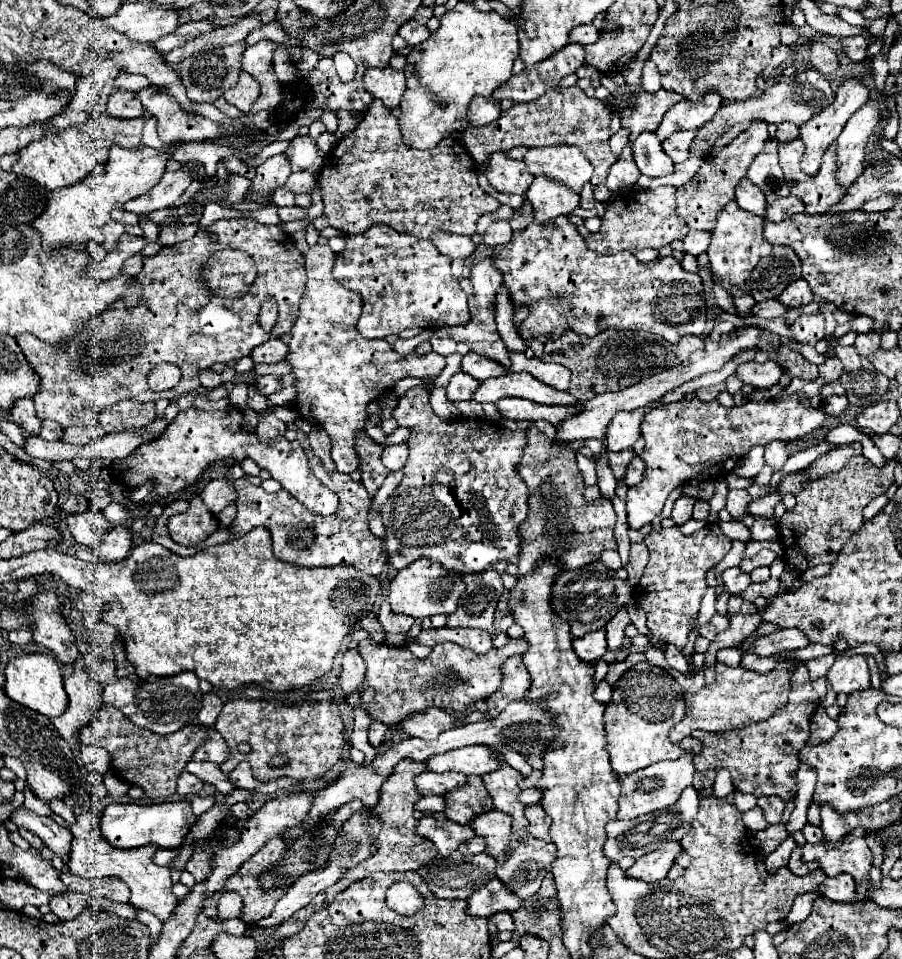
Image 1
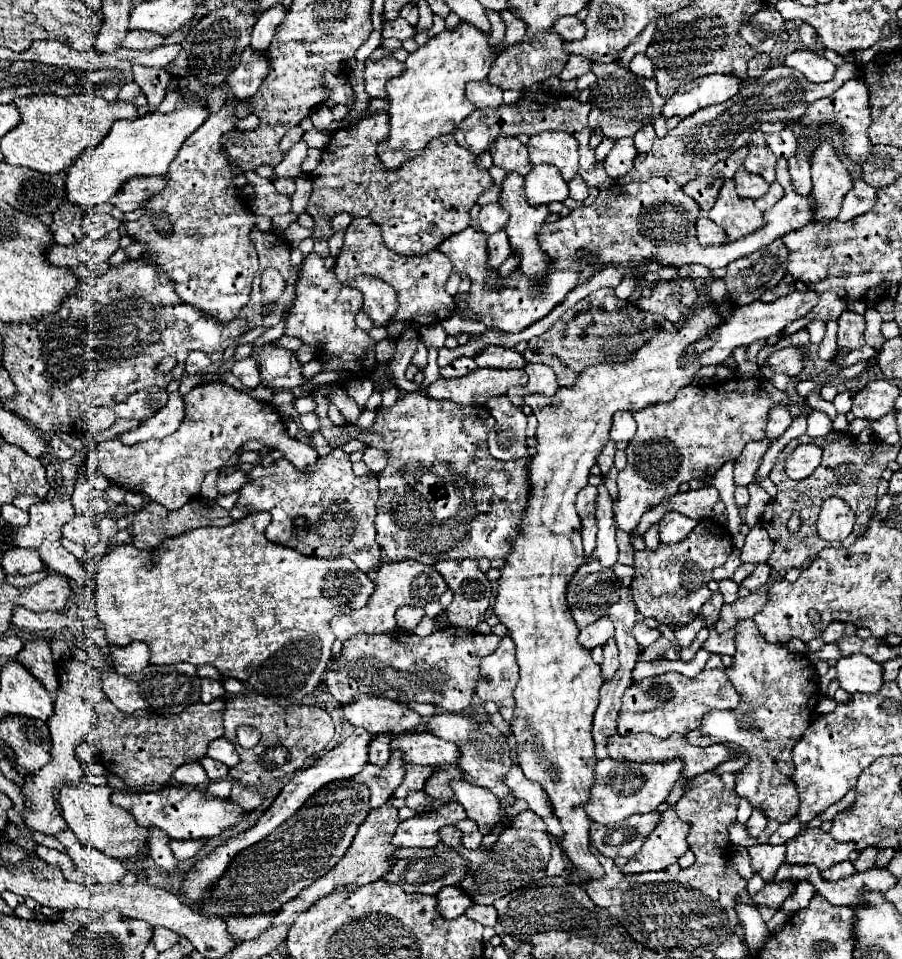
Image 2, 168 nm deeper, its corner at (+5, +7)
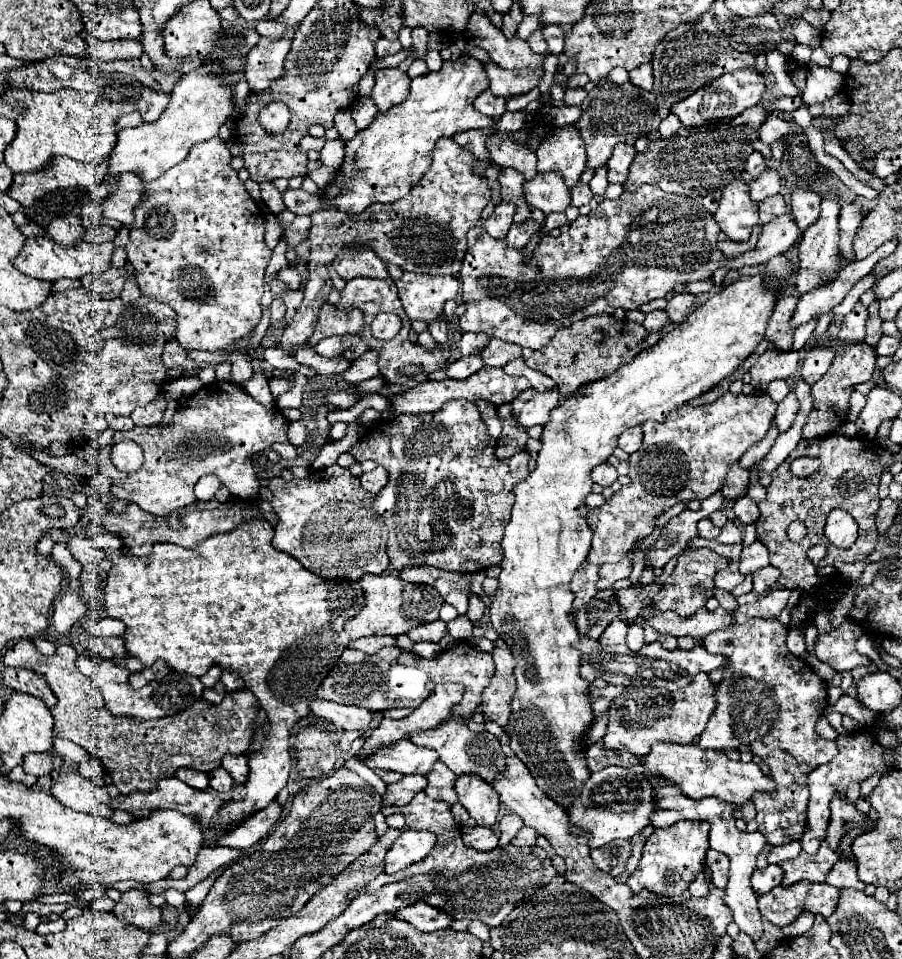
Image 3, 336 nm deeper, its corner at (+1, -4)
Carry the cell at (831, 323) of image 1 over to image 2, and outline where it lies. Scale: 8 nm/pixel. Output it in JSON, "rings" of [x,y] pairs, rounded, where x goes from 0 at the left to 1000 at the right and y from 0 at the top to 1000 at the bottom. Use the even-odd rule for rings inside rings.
{"rings":[[[919,335],[917,347],[908,358],[908,372],[912,376],[924,376],[926,370],[928,370],[928,335]]]}

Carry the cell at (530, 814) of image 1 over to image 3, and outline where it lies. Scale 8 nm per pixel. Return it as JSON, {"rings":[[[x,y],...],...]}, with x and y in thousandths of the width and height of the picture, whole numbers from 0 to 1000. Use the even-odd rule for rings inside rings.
{"rings":[[[582,861],[582,863],[578,863],[578,865],[573,868],[573,872],[567,876],[567,880],[571,880],[571,882],[591,882],[593,876],[595,876],[595,872],[598,872],[595,865]]]}

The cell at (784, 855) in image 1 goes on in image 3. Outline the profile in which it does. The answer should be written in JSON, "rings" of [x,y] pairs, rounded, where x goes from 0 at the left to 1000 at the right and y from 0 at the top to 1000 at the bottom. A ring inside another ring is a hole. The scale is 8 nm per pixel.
{"rings":[[[855,901],[848,907],[837,907],[833,913],[833,922],[835,922],[835,928],[844,934],[844,932],[855,930],[859,924],[864,924],[866,916],[868,916],[868,907]]]}

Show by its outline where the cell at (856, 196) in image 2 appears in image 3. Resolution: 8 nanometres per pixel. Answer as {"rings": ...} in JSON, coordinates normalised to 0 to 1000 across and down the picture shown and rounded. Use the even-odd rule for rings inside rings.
{"rings":[[[935,213],[932,221],[930,221],[930,263],[935,265],[935,269],[939,269],[939,273],[948,273],[946,267],[946,246],[957,229],[957,223],[952,221],[955,215],[950,213]]]}

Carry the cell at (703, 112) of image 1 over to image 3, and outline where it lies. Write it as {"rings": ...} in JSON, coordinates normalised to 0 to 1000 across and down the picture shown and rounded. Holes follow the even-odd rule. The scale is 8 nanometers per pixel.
{"rings":[[[824,71],[788,83],[786,88],[768,96],[764,102],[751,106],[744,113],[744,117],[757,127],[757,131],[779,131],[795,125],[810,125],[819,121],[824,115],[841,108],[846,96],[848,96],[848,77],[839,75],[837,71]]]}

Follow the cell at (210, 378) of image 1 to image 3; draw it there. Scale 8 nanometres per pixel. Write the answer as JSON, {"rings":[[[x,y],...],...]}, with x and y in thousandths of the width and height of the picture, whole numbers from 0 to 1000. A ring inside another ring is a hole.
{"rings":[[[187,355],[183,359],[178,375],[187,384],[203,384],[205,390],[216,390],[221,384],[221,380],[216,375],[212,375],[207,367],[203,367],[203,363],[196,359],[196,355]]]}

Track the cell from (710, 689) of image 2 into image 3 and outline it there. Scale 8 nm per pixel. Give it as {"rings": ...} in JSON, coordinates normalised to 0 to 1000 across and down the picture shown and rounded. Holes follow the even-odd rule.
{"rings":[[[773,703],[764,715],[748,722],[724,715],[697,717],[675,736],[675,755],[673,765],[669,767],[669,778],[675,782],[695,782],[704,788],[717,788],[726,774],[746,774],[759,778],[782,761],[790,740],[793,713],[788,713],[784,703]]]}

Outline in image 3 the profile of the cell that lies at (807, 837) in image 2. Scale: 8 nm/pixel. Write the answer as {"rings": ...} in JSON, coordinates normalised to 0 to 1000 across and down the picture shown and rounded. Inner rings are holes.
{"rings":[[[912,878],[904,893],[888,888],[884,895],[866,899],[864,901],[866,907],[868,907],[868,920],[866,922],[877,924],[877,922],[888,920],[888,918],[915,920],[915,913],[926,903],[926,899],[930,899],[930,891],[919,886],[917,878]]]}

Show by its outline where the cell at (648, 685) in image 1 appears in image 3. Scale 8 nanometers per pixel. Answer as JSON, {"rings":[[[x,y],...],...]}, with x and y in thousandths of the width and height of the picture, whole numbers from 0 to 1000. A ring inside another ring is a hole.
{"rings":[[[728,774],[724,776],[722,784],[711,790],[711,795],[715,797],[720,807],[733,807],[737,813],[746,815],[751,822],[757,824],[759,830],[768,834],[793,830],[819,843],[822,838],[833,836],[837,826],[859,826],[859,818],[855,809],[848,809],[837,795],[826,797],[819,792],[808,792],[802,784],[793,784],[793,782]]]}

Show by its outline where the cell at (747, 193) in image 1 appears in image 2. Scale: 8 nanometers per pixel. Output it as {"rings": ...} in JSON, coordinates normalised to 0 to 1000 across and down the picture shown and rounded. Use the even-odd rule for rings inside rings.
{"rings":[[[819,174],[815,185],[815,197],[817,197],[817,203],[819,205],[830,205],[830,208],[841,208],[844,203],[850,201],[853,197],[853,191],[848,191],[846,185],[839,185],[837,180],[830,180],[828,176]]]}

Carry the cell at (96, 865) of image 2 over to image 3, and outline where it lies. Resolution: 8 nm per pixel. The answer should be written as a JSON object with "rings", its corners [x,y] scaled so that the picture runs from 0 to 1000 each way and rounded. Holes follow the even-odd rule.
{"rings":[[[143,928],[134,934],[132,943],[127,945],[127,953],[132,959],[136,959],[143,966],[152,966],[161,972],[170,972],[178,961],[178,947],[170,945],[165,941],[165,932],[159,928]]]}

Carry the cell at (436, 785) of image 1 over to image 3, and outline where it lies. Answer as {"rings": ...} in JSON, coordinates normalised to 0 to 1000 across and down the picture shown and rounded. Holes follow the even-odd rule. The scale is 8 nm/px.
{"rings":[[[447,809],[447,813],[442,813],[440,818],[431,818],[429,820],[429,826],[425,830],[422,843],[427,843],[427,840],[449,840],[471,820],[473,820],[473,811],[471,809]]]}

